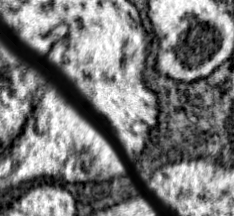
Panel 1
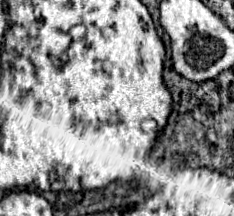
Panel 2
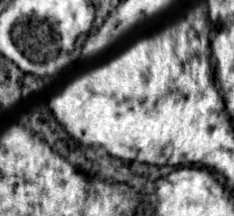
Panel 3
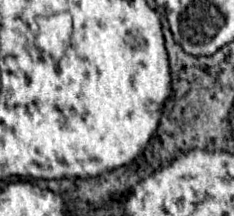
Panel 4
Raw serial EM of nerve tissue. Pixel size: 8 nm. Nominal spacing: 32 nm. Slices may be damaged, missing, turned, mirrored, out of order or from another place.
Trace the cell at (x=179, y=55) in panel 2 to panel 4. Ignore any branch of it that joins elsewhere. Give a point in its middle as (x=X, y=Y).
(x=205, y=15)

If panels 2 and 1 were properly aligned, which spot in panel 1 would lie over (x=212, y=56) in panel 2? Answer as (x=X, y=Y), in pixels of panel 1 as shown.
(x=209, y=49)

